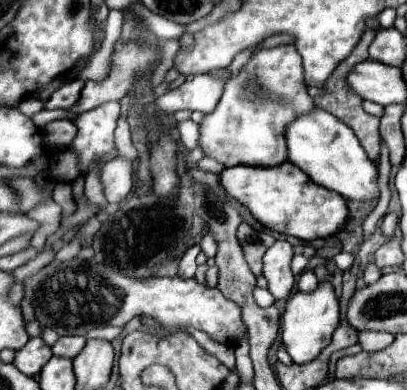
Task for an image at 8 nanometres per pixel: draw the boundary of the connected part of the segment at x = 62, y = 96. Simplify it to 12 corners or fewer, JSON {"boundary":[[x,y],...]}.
{"boundary":[[68,80],[46,102],[48,110],[70,108],[80,98],[84,82]]}

